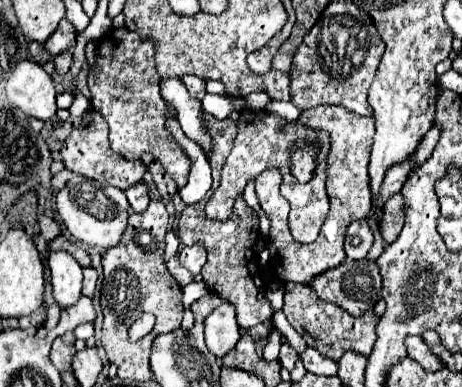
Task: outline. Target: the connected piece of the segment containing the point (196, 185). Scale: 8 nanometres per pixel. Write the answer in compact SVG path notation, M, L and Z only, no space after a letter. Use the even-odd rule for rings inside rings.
M167 117L165 129L173 135L173 139L183 147L183 151L191 159L191 175L189 175L189 181L187 181L185 189L179 189L179 195L187 205L197 203L211 189L209 161L207 161L203 149L183 133L183 129L181 129L181 125L179 125L179 121L175 117Z

